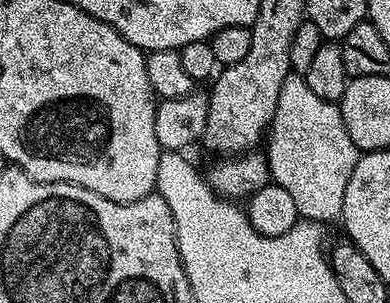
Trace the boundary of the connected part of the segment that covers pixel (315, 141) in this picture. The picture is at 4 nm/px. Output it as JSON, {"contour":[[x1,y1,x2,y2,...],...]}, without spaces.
{"contour":[[289,73,278,92,278,106,272,115,272,123,269,124,265,146,264,157,268,163,269,177,293,196,301,219,323,224,330,223,330,220,337,221,341,214,346,185,360,157,359,149,346,134,339,105,335,101,319,98,307,86,303,75]]}

